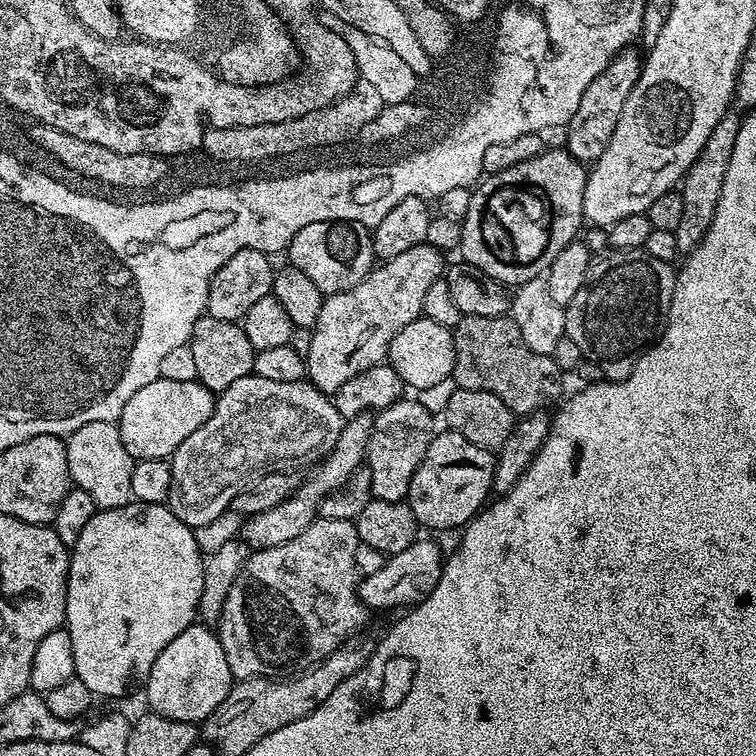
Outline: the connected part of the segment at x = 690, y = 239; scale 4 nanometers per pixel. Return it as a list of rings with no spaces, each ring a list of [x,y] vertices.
[[[732,114],[724,115],[714,126],[706,146],[698,154],[696,161],[688,167],[678,191],[682,198],[682,218],[676,227],[677,253],[687,254],[697,248],[710,222],[714,218],[714,210],[718,206],[718,198],[722,194],[722,182],[726,178],[726,170],[730,166],[730,154],[734,150],[734,138],[740,129],[740,120]]]

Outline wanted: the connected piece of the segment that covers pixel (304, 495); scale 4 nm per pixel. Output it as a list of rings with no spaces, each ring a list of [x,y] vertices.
[[[361,412],[352,420],[344,421],[344,429],[338,434],[338,442],[332,448],[331,452],[319,461],[311,469],[312,472],[307,477],[303,477],[302,482],[286,498],[284,502],[278,502],[272,510],[266,510],[257,516],[249,516],[242,524],[242,540],[247,544],[249,549],[259,550],[269,548],[270,546],[282,546],[282,542],[290,542],[290,538],[298,538],[306,526],[310,526],[318,518],[320,503],[326,494],[338,490],[358,470],[366,460],[368,455],[368,443],[372,433],[372,422],[374,416],[371,412]]]

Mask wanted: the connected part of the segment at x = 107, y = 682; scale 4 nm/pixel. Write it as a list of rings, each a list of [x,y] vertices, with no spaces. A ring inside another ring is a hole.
[[[133,502],[121,508],[98,510],[86,522],[82,534],[78,534],[78,542],[71,545],[68,558],[64,622],[70,634],[70,646],[74,646],[75,679],[81,680],[96,698],[120,696],[139,680],[147,681],[158,654],[197,619],[203,573],[204,556],[195,531],[186,527],[168,509],[167,503]]]

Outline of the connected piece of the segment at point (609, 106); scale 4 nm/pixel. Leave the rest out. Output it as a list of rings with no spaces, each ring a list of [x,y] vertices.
[[[629,46],[618,53],[598,74],[598,78],[594,78],[594,82],[586,86],[586,94],[582,94],[578,110],[574,110],[574,114],[568,119],[566,131],[563,133],[563,147],[585,166],[595,162],[602,154],[602,150],[606,150],[606,142],[610,142],[610,134],[614,134],[614,126],[618,126],[618,114],[622,114],[622,106],[626,106],[626,98],[630,98],[634,82],[638,82],[642,56],[634,49],[635,47]]]

